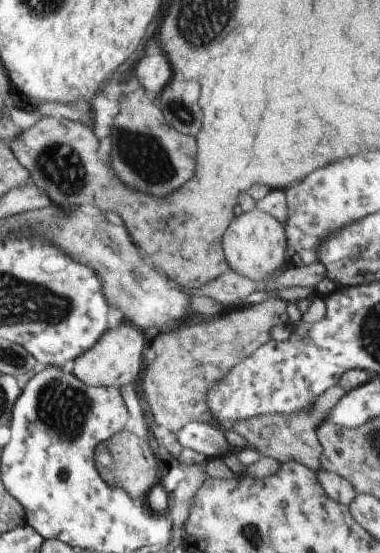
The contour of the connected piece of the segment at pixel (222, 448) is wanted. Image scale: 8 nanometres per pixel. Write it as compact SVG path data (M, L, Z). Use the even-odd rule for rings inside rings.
M193 420L183 424L175 435L181 447L188 447L197 453L203 453L207 459L223 457L231 453L231 446L225 440L223 431L219 431L212 424Z

